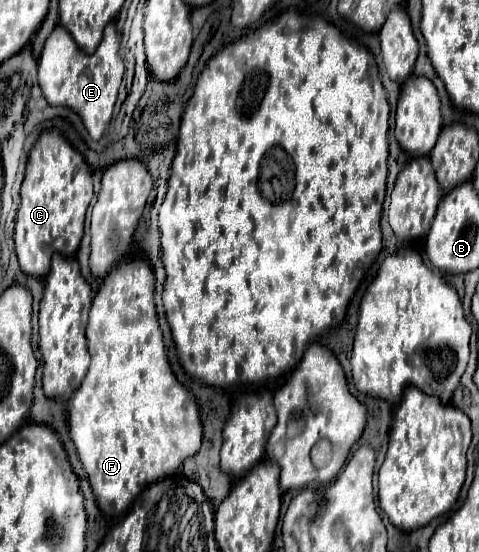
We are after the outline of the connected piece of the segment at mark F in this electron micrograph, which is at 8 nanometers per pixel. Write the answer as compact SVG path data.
M125 259L103 277L93 297L87 325L91 365L81 385L67 401L69 433L87 471L93 495L99 509L113 517L125 515L145 485L173 475L181 467L181 461L195 455L201 447L201 407L195 395L175 379L169 367L163 335L157 323L153 291L155 275L147 259Z

